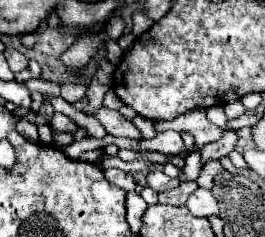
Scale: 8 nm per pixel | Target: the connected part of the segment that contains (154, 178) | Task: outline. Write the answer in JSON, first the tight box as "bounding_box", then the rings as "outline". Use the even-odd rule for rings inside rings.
{"bounding_box":[147,171,181,193],"outline":[[[151,171],[149,177],[147,177],[147,185],[149,185],[153,191],[157,191],[157,193],[161,193],[161,191],[169,191],[169,189],[177,187],[179,183],[181,183],[179,179],[171,179],[171,177],[167,177],[163,171]]]}

